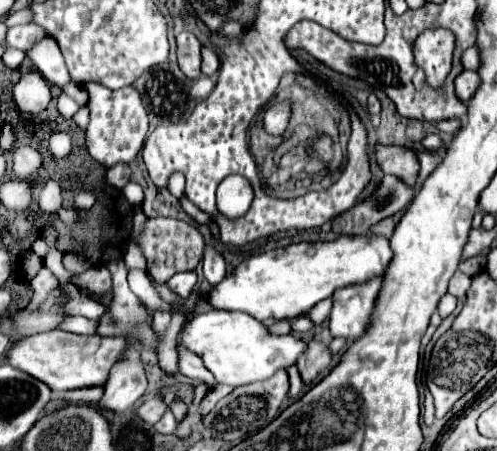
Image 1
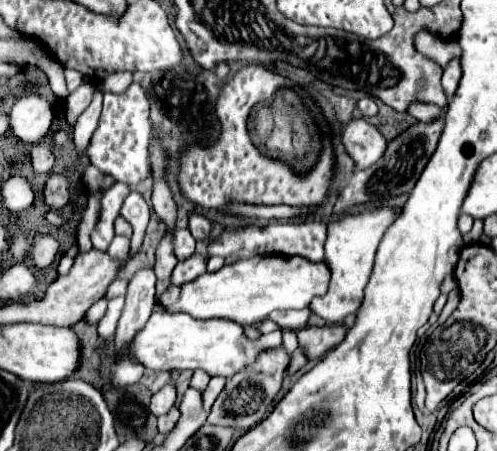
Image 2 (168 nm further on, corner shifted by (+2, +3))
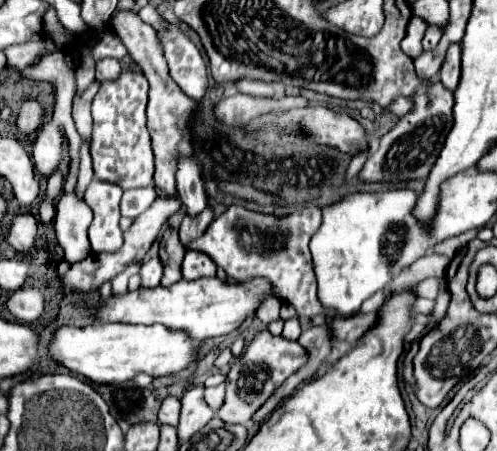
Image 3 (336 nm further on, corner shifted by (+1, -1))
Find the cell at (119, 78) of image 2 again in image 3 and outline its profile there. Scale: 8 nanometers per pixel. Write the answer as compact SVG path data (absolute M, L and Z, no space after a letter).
M115 58L97 60L97 80L117 78L117 74L121 74L121 64Z

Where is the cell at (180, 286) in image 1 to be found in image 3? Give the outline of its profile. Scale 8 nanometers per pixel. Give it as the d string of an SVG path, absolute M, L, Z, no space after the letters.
M187 250L183 260L183 278L185 280L199 280L199 278L211 278L215 276L217 264L203 252Z

